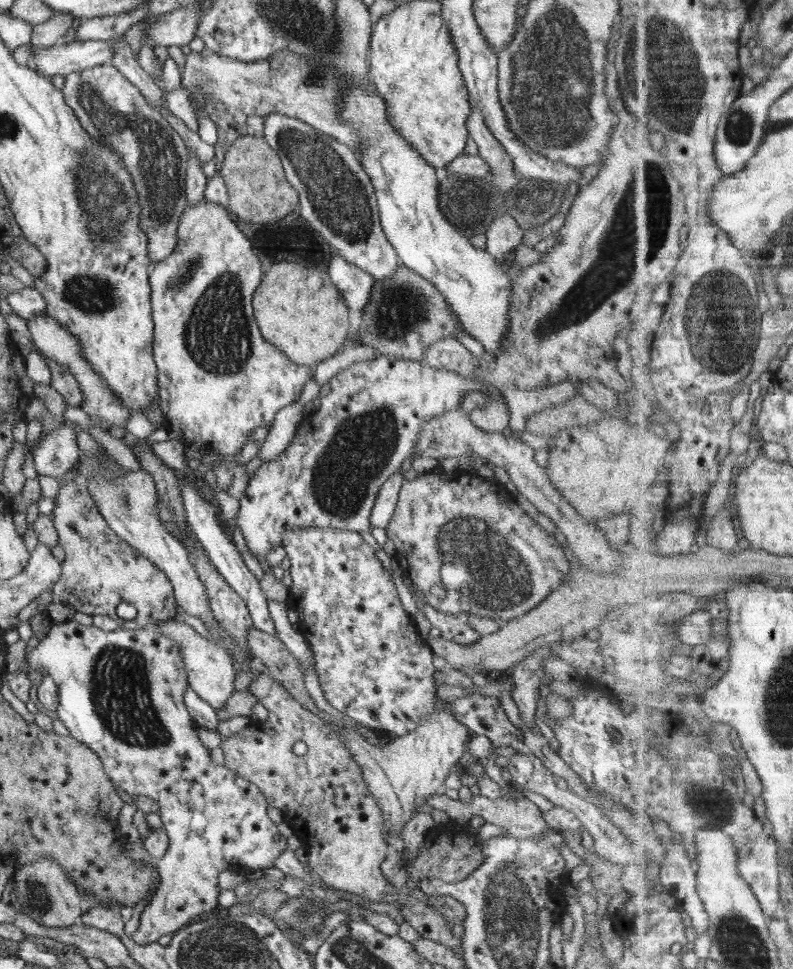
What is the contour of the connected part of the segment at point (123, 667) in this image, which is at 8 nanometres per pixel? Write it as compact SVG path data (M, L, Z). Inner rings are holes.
M72 620L62 621L58 624L51 623L35 648L29 650L24 656L24 659L26 660L28 671L42 668L53 679L58 698L58 705L54 716L65 725L65 728L69 731L69 735L77 742L85 745L90 751L93 751L95 756L99 757L103 765L104 773L110 778L113 786L116 786L117 789L121 789L131 798L135 798L135 796L145 796L145 798L149 798L159 806L160 811L157 814L160 817L163 831L167 836L168 848L165 850L163 857L154 862L153 868L157 870L159 874L158 885L156 886L157 889L154 890L154 893L148 900L148 904L143 907L138 919L139 926L137 926L137 930L129 937L129 940L126 941L128 944L151 944L151 942L157 941L161 936L172 935L183 927L190 925L189 921L191 921L192 918L204 916L218 908L217 893L220 888L217 885L217 877L219 873L225 870L232 871L240 867L245 867L252 871L271 868L273 862L279 858L279 854L286 852L287 840L279 835L275 824L267 818L267 806L260 791L252 782L234 773L225 765L220 766L213 764L209 757L210 750L205 748L199 741L195 730L195 722L189 716L188 710L183 704L183 695L186 691L187 682L180 646L177 646L172 640L169 640L156 630L156 625L127 630L117 628L114 631L105 632L99 630L99 628L95 628L93 625L83 626Z

